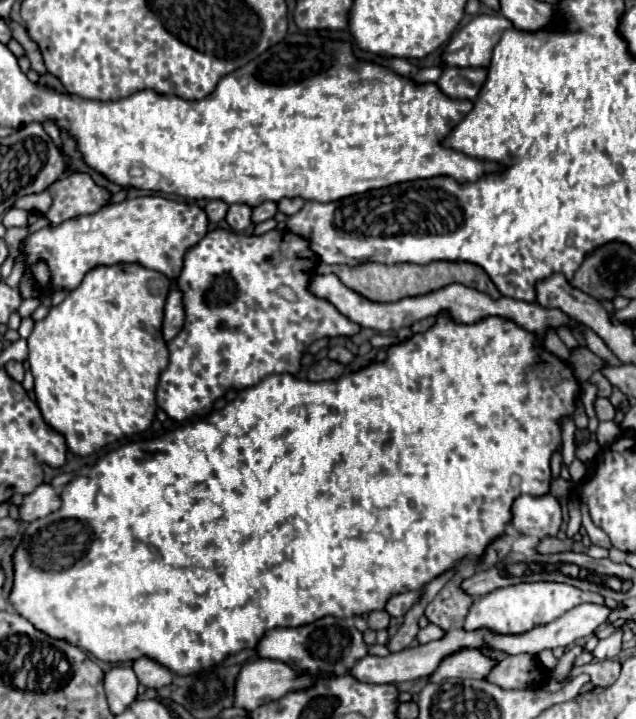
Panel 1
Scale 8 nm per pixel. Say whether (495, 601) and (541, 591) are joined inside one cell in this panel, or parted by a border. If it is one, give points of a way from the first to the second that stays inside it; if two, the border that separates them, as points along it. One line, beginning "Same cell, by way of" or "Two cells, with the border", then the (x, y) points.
Same cell, by way of (518, 595)

